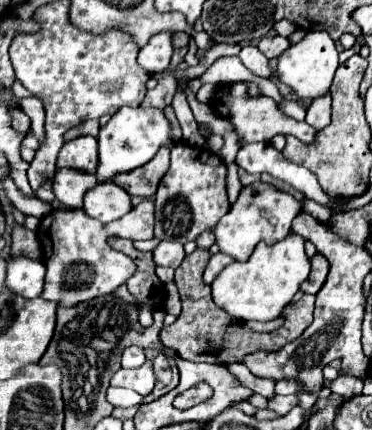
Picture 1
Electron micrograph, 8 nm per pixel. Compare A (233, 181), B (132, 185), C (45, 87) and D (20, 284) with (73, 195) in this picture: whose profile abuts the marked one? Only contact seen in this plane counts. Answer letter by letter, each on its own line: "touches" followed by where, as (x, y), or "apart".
A: apart
B: apart
C: touches (52, 185)
D: apart

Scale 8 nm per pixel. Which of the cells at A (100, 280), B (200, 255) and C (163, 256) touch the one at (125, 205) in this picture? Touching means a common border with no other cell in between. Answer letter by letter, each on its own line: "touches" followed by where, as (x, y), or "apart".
A: touches (105, 222)
B: apart
C: apart

